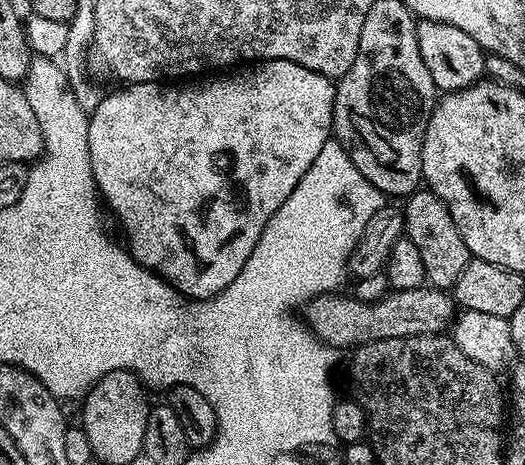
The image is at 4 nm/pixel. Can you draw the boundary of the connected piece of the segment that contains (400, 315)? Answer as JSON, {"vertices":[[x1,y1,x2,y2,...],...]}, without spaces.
{"vertices":[[424,285,417,289,391,291,384,299,366,303,354,297,342,299,342,294,318,295,306,304,305,322,311,332,336,349,354,348,375,339,392,339,410,335,442,335,452,326,457,304,446,290]]}

